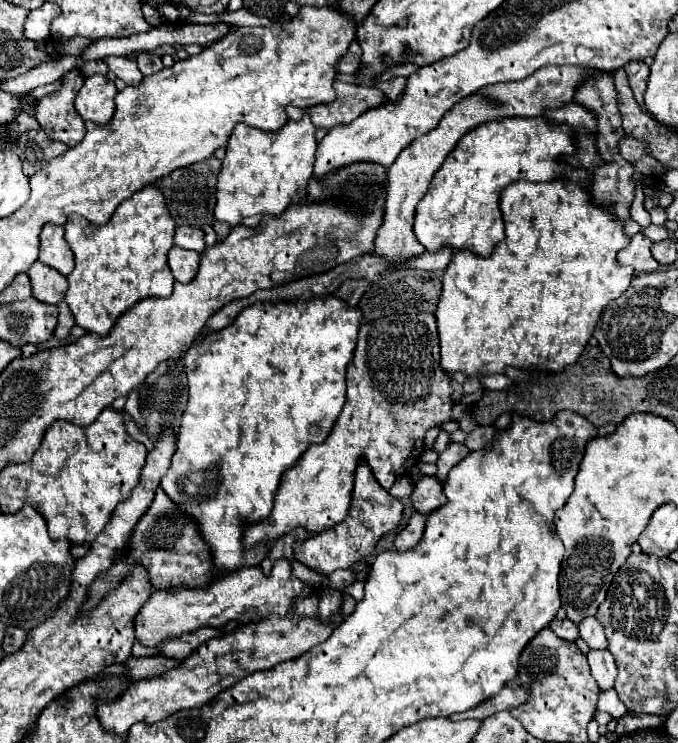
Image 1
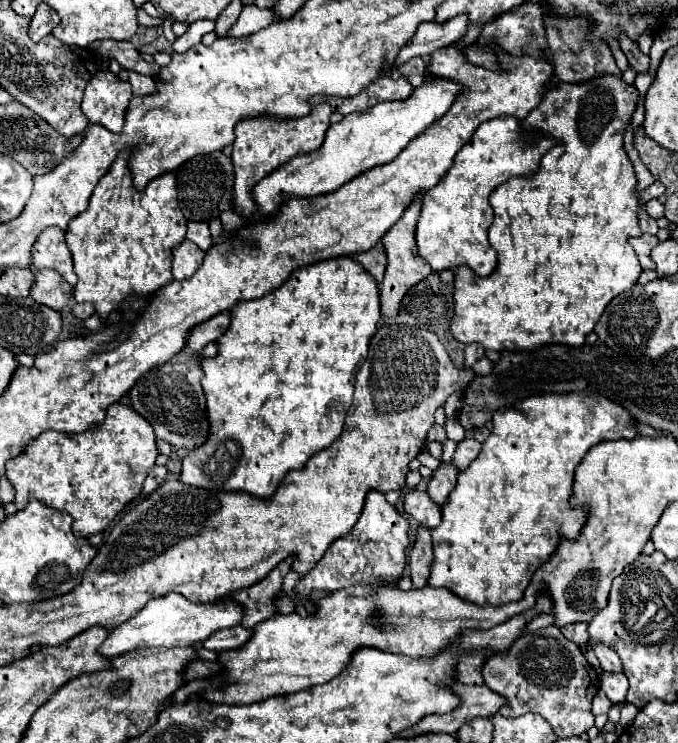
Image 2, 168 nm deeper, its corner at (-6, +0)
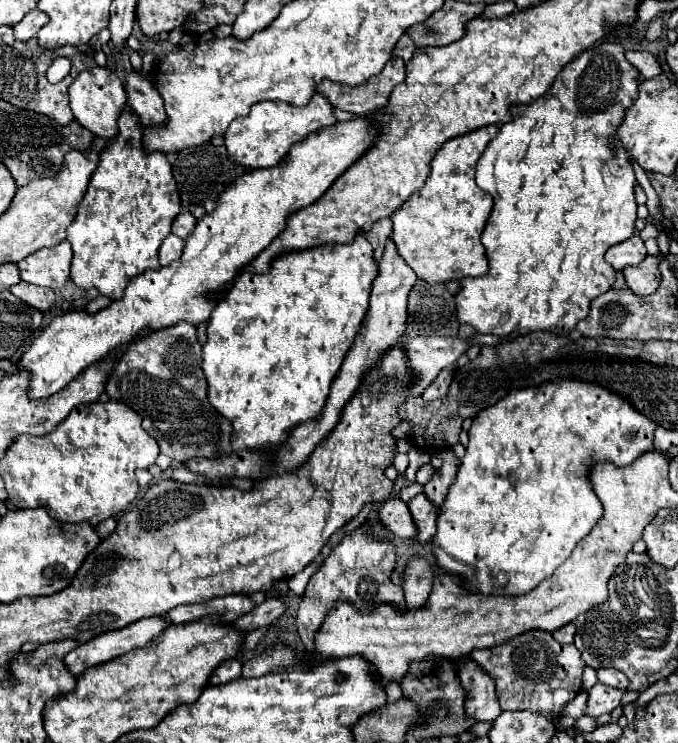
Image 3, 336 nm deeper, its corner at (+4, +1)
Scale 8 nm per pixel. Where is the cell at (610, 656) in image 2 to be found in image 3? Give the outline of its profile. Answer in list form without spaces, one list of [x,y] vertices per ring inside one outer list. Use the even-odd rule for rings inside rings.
[[[600,667],[596,673],[598,673],[600,683],[626,691],[626,687],[628,687],[628,677],[626,677],[624,673],[620,673],[618,669],[614,669],[614,667]]]

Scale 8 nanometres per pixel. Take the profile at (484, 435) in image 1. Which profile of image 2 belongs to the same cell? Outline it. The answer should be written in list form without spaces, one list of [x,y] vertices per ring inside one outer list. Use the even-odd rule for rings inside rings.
[[[466,438],[456,446],[452,462],[454,466],[458,466],[458,470],[466,470],[468,464],[478,456],[478,452],[480,452],[480,442],[474,438]]]

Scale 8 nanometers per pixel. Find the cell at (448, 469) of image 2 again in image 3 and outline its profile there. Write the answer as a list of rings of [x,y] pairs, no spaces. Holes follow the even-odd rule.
[[[420,493],[416,495],[410,503],[408,503],[410,511],[412,511],[412,517],[416,519],[416,525],[418,525],[418,541],[422,543],[428,543],[432,539],[432,535],[436,533],[436,517],[438,517],[438,507],[432,505],[432,501]]]

